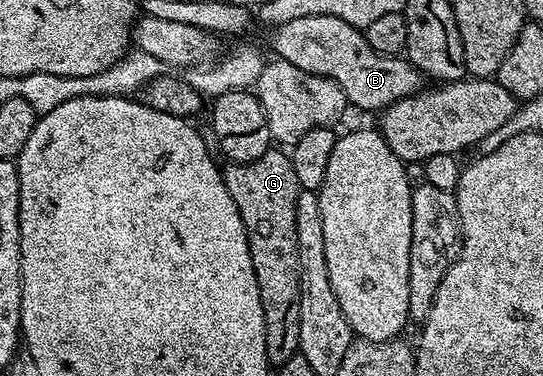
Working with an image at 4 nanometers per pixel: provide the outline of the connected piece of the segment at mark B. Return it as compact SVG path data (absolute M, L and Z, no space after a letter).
M300 16L273 27L274 50L281 61L296 64L309 74L324 76L344 92L347 103L358 110L381 112L396 100L407 98L423 89L424 78L405 57L381 54L368 44L359 27L336 16Z

